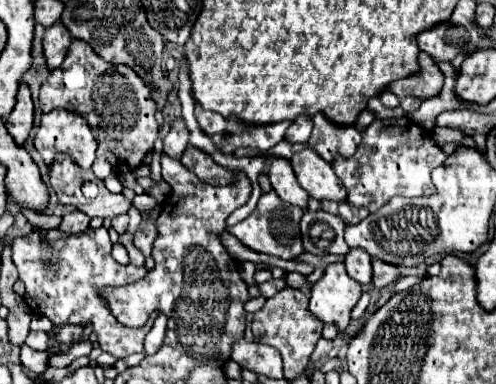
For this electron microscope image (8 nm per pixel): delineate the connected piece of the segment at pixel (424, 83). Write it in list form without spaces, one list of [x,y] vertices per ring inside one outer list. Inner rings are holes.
[[[419,54],[419,70],[415,74],[409,74],[403,80],[395,80],[389,84],[389,92],[395,96],[419,96],[419,98],[429,98],[439,94],[443,88],[443,74],[437,68],[435,60],[429,54]]]

